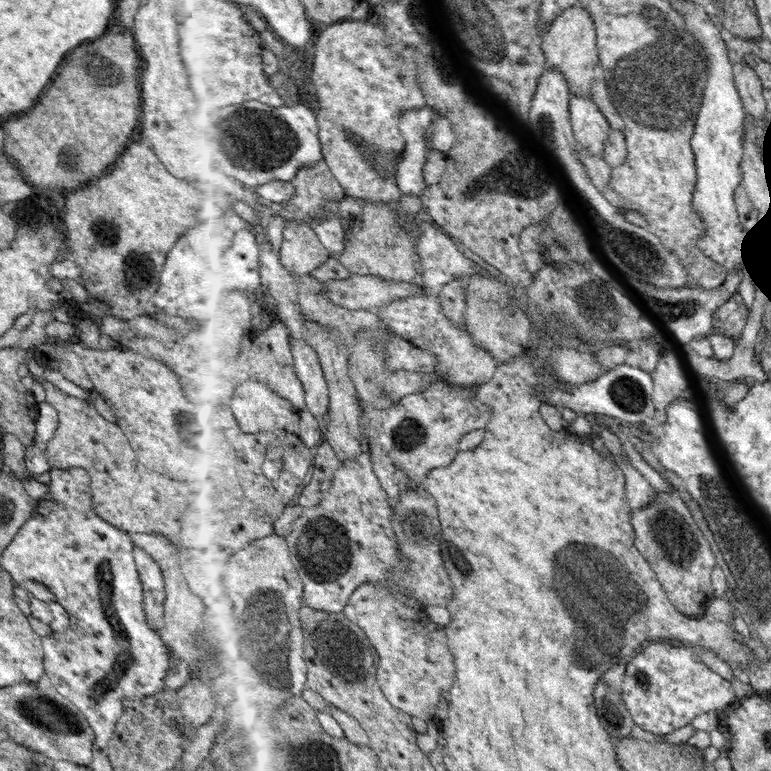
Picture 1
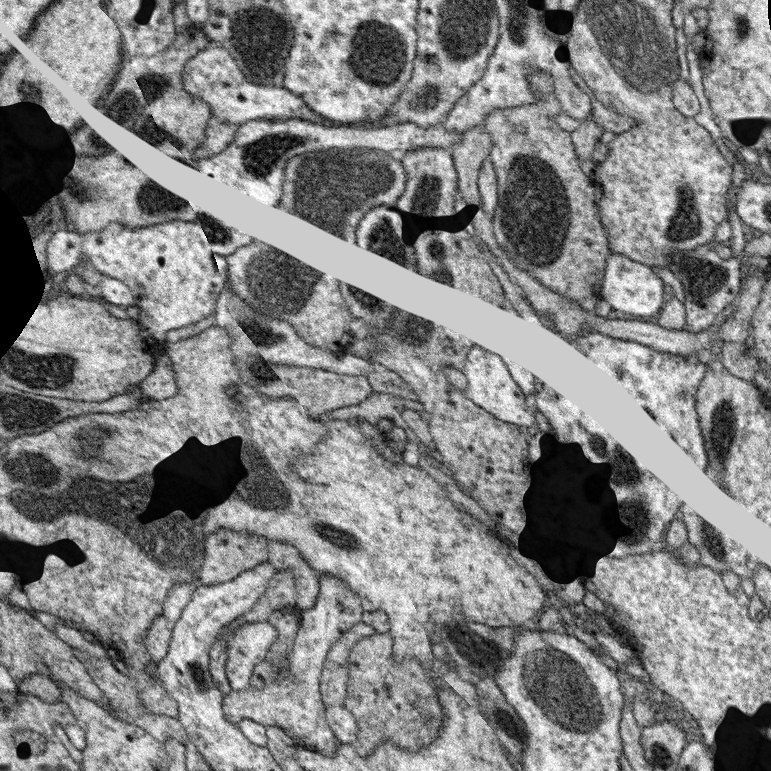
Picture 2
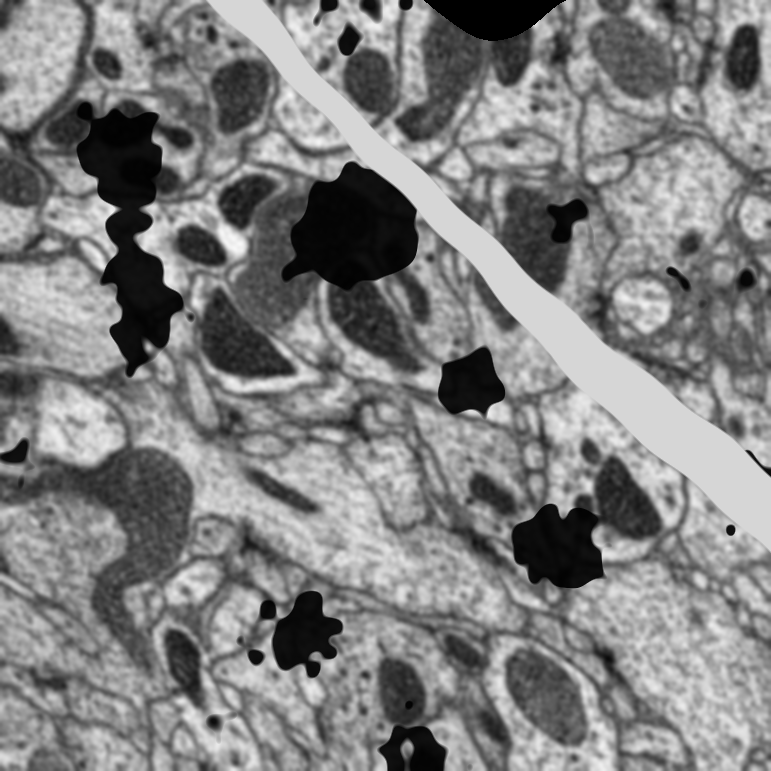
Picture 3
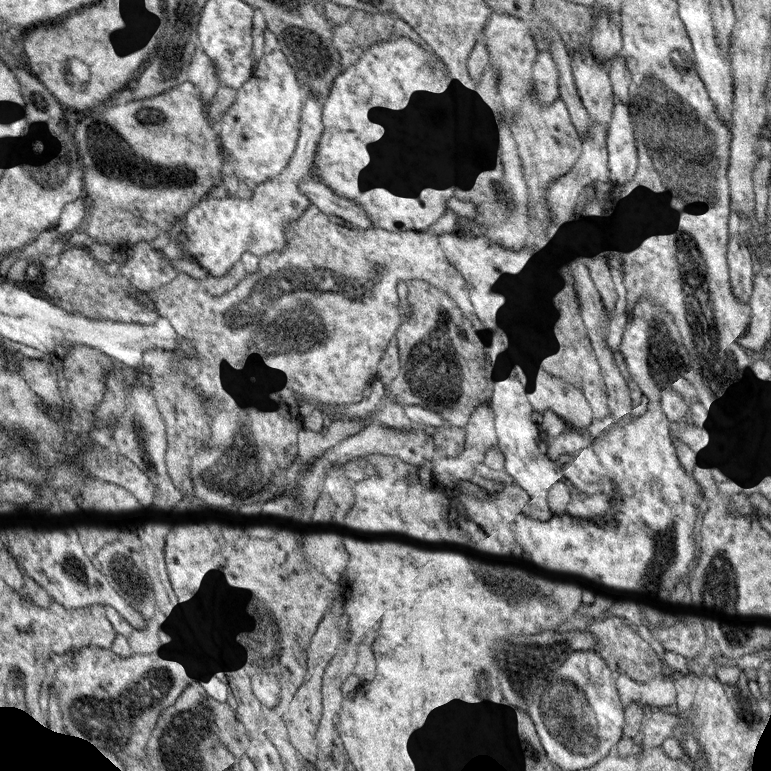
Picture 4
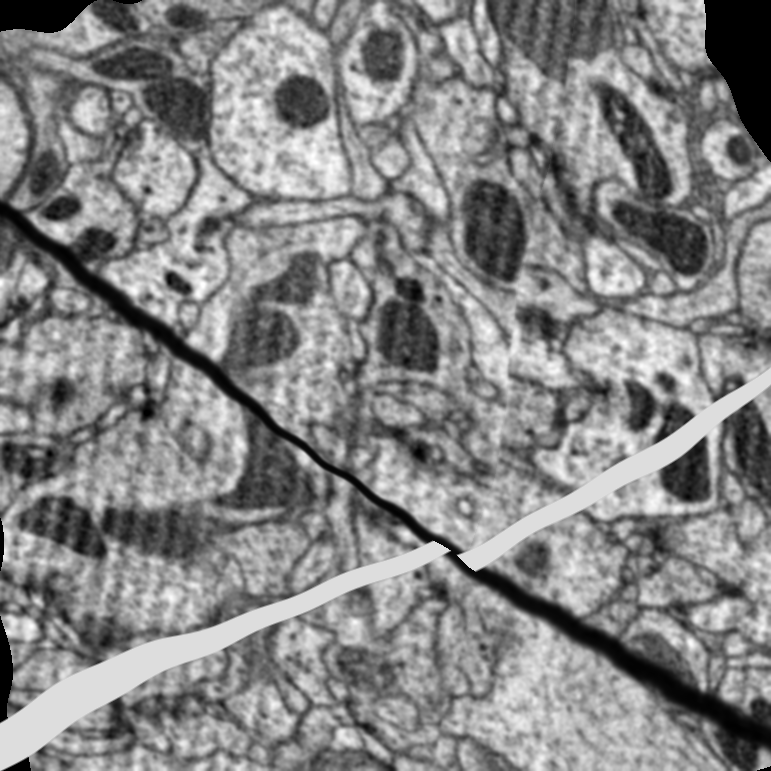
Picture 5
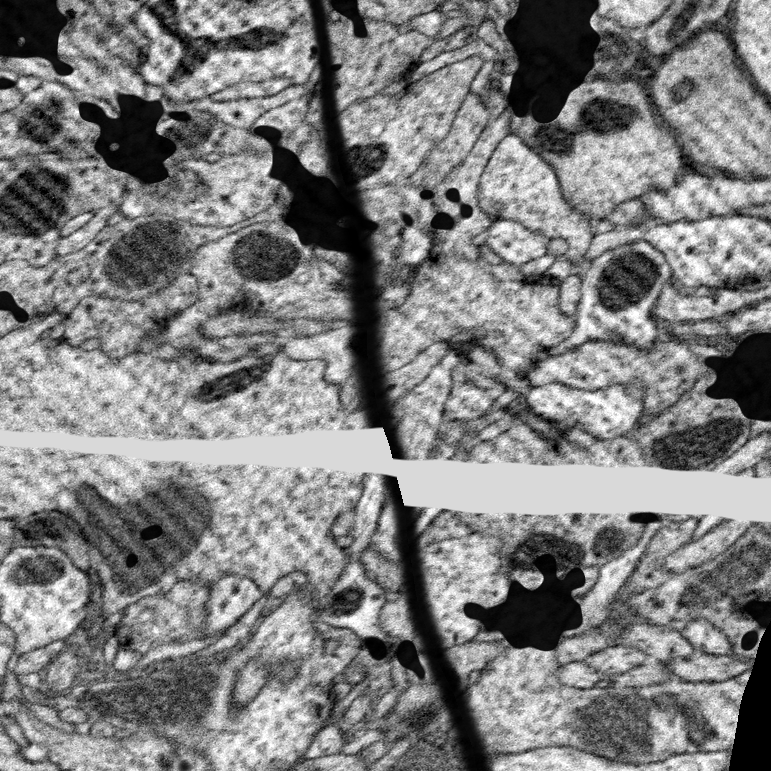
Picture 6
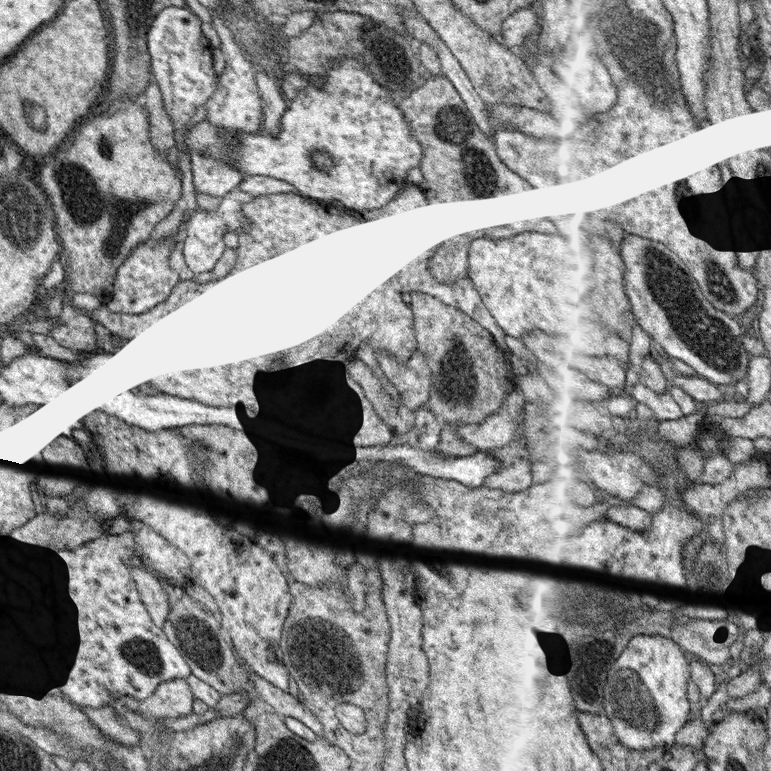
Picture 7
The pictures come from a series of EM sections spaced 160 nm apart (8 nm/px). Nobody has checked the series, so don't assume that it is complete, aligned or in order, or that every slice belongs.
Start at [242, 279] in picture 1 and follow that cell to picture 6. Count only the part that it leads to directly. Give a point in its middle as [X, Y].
[516, 248]

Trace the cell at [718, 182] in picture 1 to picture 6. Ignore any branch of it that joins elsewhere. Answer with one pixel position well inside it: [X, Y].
[566, 770]

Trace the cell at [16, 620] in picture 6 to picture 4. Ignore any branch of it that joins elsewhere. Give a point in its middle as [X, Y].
[579, 717]

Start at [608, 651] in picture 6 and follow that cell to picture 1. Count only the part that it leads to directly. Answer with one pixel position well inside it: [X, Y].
[591, 129]

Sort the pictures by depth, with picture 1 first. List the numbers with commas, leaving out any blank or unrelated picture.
1, 6, 7, 4, 5, 2, 3

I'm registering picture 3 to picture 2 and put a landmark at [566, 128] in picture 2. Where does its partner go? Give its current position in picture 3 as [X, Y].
[573, 155]

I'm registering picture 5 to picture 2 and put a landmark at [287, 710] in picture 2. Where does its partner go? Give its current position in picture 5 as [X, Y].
[363, 702]

